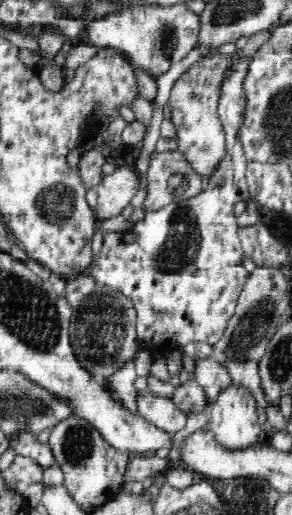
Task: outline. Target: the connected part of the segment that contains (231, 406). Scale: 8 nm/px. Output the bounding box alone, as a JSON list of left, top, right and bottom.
[207,383,265,452]

